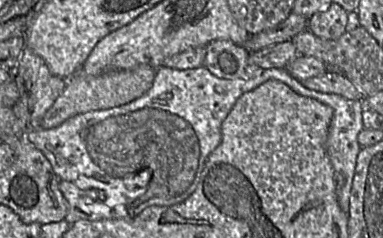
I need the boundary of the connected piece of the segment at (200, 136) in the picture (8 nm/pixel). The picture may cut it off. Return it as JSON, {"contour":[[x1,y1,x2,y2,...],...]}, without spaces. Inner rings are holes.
{"contour":[[160,66,156,69,156,74,155,74,152,87,140,98,137,98,136,100,133,100,132,102,129,102,121,106,117,106,117,107,113,107,109,109,103,109,103,110,89,111,89,112,75,115,54,128,28,129,30,131,27,133,27,139,36,148,38,148,44,154,44,156,49,160,54,173,61,180,71,182,74,185,78,186,81,190,90,190,90,189,102,190,102,192,105,192,105,199,103,199,104,200,103,204,108,209,109,208,117,209,118,210,117,213,120,216,125,216,127,214,127,206,130,205,130,215,137,216,144,209,150,206,172,206,172,205,181,203,196,190,201,180,202,173,205,168,205,164,209,155,217,148,217,146,221,142,222,123,226,119,228,114,230,113,236,101,244,93,254,90,255,88,257,88,258,86,260,86,267,80,271,80,271,79,281,81,285,83,287,86,289,86,296,93,305,97,317,99,318,101,324,104,327,104,333,108,333,118,330,124,328,137,327,137,327,155,330,159,330,162,332,164,333,171,334,171,334,177,335,177,335,183,336,183,336,194,337,194,339,205,341,209,347,214,349,210,350,193,351,193,352,182,353,182,353,177,355,173,356,160,360,150,362,149,362,147,358,143,357,138,358,138,358,134,364,129,363,121,362,121,362,113,366,109,365,98,363,100,355,100,355,102,352,102,352,101,347,101,344,97,338,94,322,93,315,90,311,90,305,87,302,82,292,77,291,74,286,69,278,69,278,68,264,69,260,75,253,77,251,79,224,79,224,78,219,78,213,75,205,67,178,70,174,68]]}

